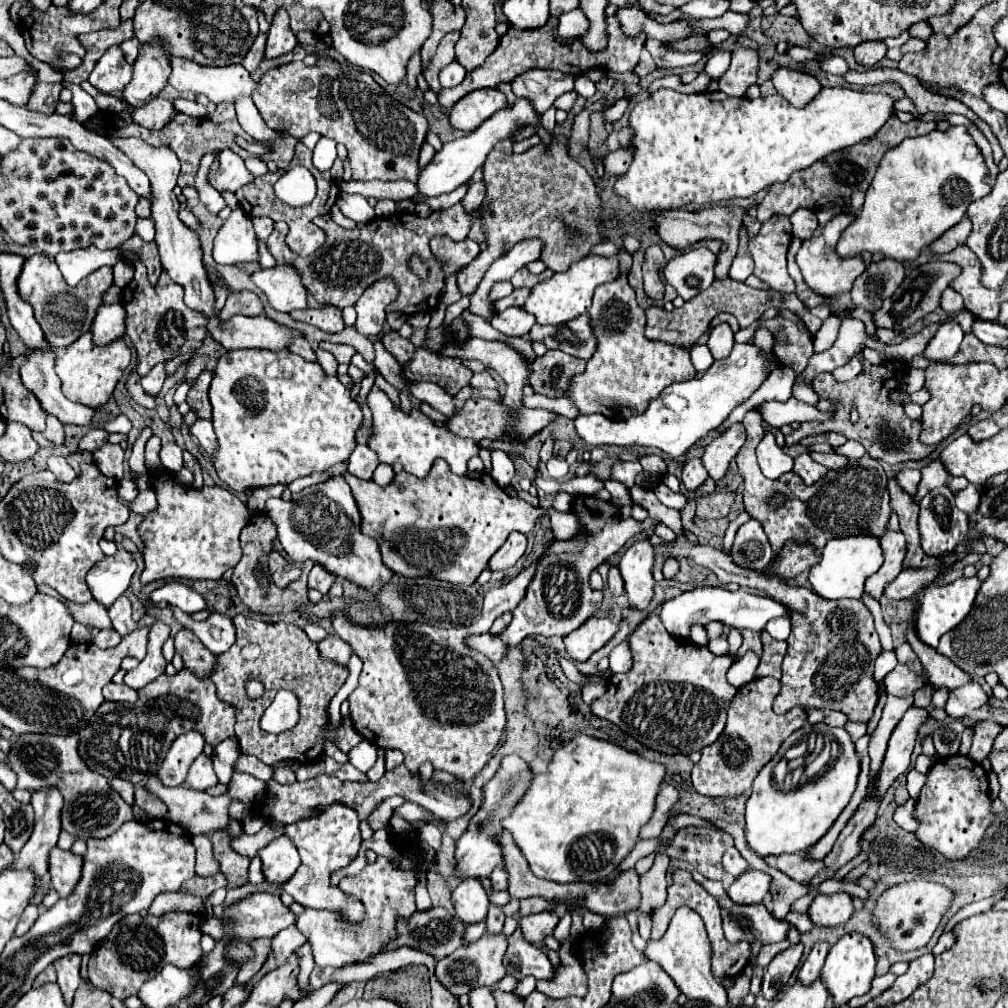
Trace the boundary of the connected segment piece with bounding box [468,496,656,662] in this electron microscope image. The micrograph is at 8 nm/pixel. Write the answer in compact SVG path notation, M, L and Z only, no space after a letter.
M574 496L572 512L578 518L578 534L574 540L578 544L584 544L578 552L564 552L564 554L552 554L550 544L556 540L552 530L544 532L544 552L538 558L536 572L532 576L530 586L526 588L526 596L522 602L512 610L512 622L506 628L506 642L498 642L498 638L490 638L490 632L482 636L474 636L468 640L470 646L478 648L484 656L488 656L492 662L502 660L506 646L520 644L526 636L566 636L574 632L582 622L586 622L602 604L604 592L592 590L590 586L590 572L594 566L598 568L610 554L618 552L630 538L638 536L640 532L652 532L654 522L648 518L646 522L636 522L632 518L624 518L620 514L620 508L612 502L600 500L598 496Z

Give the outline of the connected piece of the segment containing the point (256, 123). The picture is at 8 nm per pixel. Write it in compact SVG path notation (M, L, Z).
M238 96L234 100L234 106L236 106L236 118L248 136L252 136L258 142L272 142L278 136L276 130L268 128L262 122L262 116L258 114L250 96Z

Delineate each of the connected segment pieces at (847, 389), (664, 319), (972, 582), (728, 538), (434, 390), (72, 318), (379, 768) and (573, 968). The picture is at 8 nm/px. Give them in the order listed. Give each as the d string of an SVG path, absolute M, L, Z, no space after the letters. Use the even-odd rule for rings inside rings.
M862 360L862 372L850 380L848 384L838 384L830 374L816 374L812 380L812 386L820 398L836 402L836 410L828 422L802 422L792 434L786 436L786 446L798 444L804 436L808 434L820 434L820 432L840 432L848 440L860 442L866 452L872 458L884 460L888 464L900 464L908 460L922 460L928 458L938 444L932 446L922 446L920 442L920 432L922 432L922 422L920 420L910 420L904 414L904 408L890 398L890 392L900 390L902 380L908 372L908 362L902 360L888 360L882 364L870 364L868 360ZM868 394L868 396L866 396ZM852 406L858 410L858 420L852 424L850 412Z
M716 278L708 290L704 290L702 294L694 296L692 300L688 300L682 308L674 308L672 312L668 312L662 306L656 306L656 304L650 306L646 310L646 330L644 330L644 334L646 334L648 340L660 340L660 342L676 344L676 346L688 346L688 344L692 344L694 340L698 340L704 334L704 330L710 326L710 322L720 312L734 314L738 324L740 324L740 328L748 328L754 322L758 322L760 316L772 306L778 306L778 308L782 306L786 310L794 310L794 312L802 314L806 328L808 328L808 332L812 336L822 326L822 320L812 316L810 310L798 300L796 294L780 294L780 292L774 292L774 290L756 290L756 288L746 286L744 282L734 282L732 278L722 278L722 280ZM780 296L782 296L782 302L780 302Z
M974 576L974 578L958 578L946 586L928 586L922 594L922 598L918 600L918 606L916 606L916 612L914 612L914 630L916 630L916 636L936 648L938 646L938 640L940 636L946 632L946 630L952 630L954 626L958 626L958 622L962 622L962 618L966 618L966 614L970 612L970 606L974 606L974 598L978 594L978 586L980 586L980 580Z
M742 512L742 514L738 514L738 516L736 516L736 518L730 522L730 526L728 526L725 532L723 541L723 552L725 554L729 555L736 533L738 532L738 528L740 528L744 522L748 522L748 520L750 520L750 516L748 516L746 512Z
M408 382L406 386L408 386L412 398L416 398L420 402L428 402L432 408L440 410L444 416L454 414L454 410L456 410L454 398L450 398L440 386L432 384L432 382Z
M34 254L26 260L26 266L22 268L22 278L18 278L18 292L22 298L26 298L28 304L32 304L38 324L42 326L44 338L52 348L66 348L72 342L76 342L84 332L90 330L96 308L102 304L102 296L112 286L112 268L104 266L96 272L88 274L78 282L78 286L68 286L64 276L60 274L56 262L48 256Z
M378 748L378 758L376 758L376 764L366 772L366 776L370 778L370 780L378 780L378 778L382 778L382 774L386 772L386 768L384 768L384 750L380 750Z
M561 942L558 954L562 958L562 966L556 970L558 978L554 978L554 982L548 982L548 984L538 982L536 990L548 998L584 996L588 992L588 978L586 978L586 972L582 970L582 964L578 962L574 954L574 947Z

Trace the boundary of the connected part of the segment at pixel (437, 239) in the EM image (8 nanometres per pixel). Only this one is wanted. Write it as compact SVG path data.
M434 236L430 240L430 248L432 248L432 254L446 264L444 268L446 276L470 264L480 254L480 244L470 238L456 242L456 240L450 240L448 236Z

